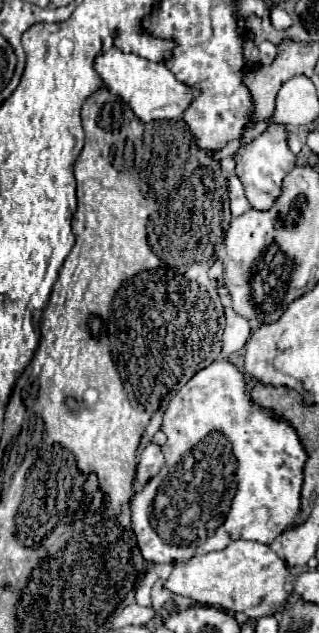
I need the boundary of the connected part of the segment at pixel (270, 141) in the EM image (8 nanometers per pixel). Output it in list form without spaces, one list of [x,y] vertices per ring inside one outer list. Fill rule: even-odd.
[[[270,125],[256,139],[240,145],[234,151],[234,161],[236,161],[234,175],[244,185],[244,193],[250,203],[250,209],[272,209],[274,201],[278,199],[278,193],[282,193],[284,177],[296,167],[296,157],[286,141],[286,125]]]

